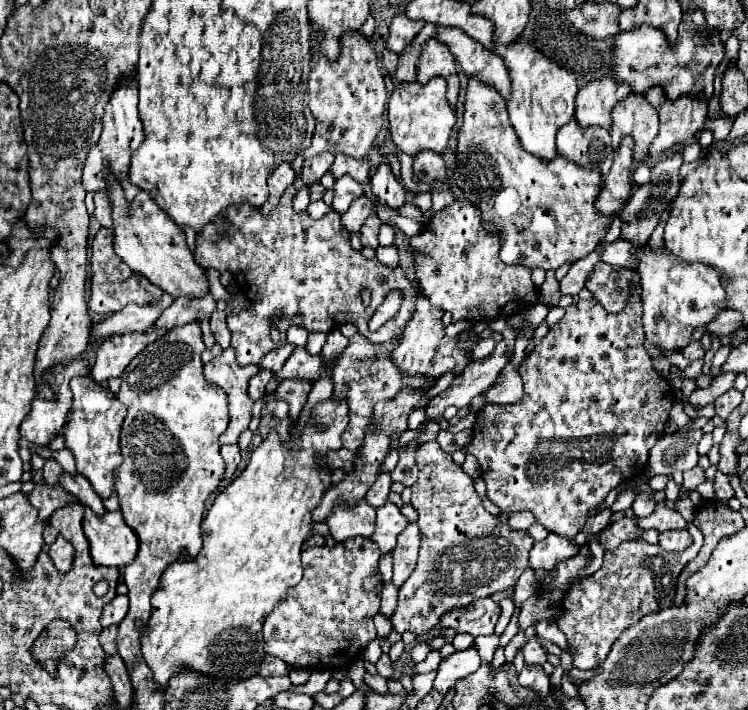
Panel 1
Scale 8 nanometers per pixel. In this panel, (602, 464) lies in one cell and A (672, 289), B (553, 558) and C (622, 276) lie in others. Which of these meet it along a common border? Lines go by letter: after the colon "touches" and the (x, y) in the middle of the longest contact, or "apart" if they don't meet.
A: touches (641, 317)
B: touches (560, 535)
C: touches (621, 309)

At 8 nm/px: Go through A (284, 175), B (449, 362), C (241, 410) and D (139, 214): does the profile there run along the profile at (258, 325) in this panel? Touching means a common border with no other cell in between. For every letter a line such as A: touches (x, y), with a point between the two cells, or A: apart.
A: touches (277, 203)
B: touches (411, 315)
C: touches (237, 361)
D: touches (197, 262)

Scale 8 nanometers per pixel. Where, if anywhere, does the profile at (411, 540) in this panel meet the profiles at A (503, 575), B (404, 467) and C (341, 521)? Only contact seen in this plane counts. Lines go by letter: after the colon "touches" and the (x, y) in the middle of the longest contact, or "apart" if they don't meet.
A: touches (418, 554)
B: apart
C: apart

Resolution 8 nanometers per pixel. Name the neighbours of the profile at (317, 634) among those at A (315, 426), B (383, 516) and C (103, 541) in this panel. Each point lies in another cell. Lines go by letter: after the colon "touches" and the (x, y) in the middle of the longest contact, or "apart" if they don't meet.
A: touches (280, 601)
B: touches (375, 544)
C: apart

